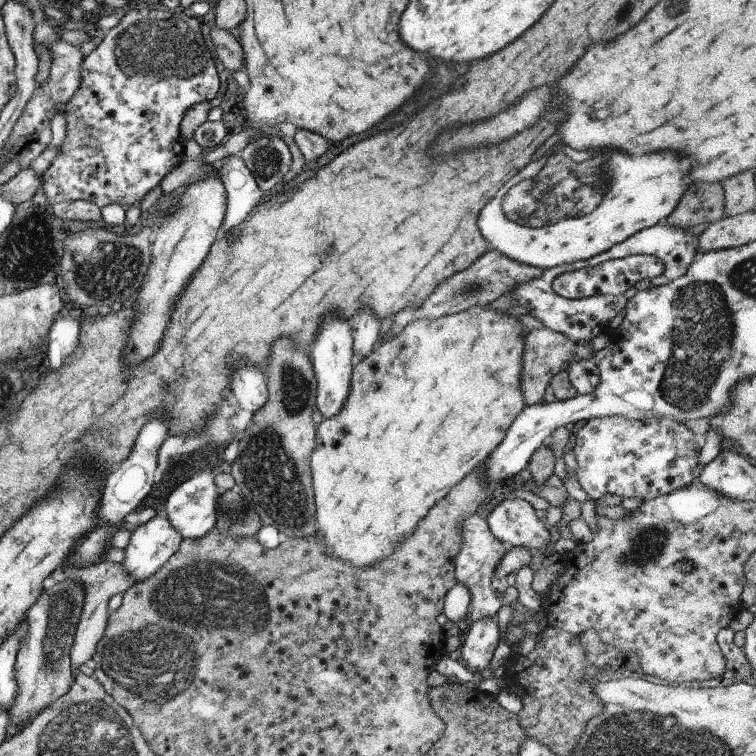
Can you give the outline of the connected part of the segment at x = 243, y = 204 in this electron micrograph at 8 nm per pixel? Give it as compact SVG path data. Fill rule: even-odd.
M239 155L223 158L216 166L226 193L226 212L219 234L223 238L225 233L249 219L265 194L257 187Z

